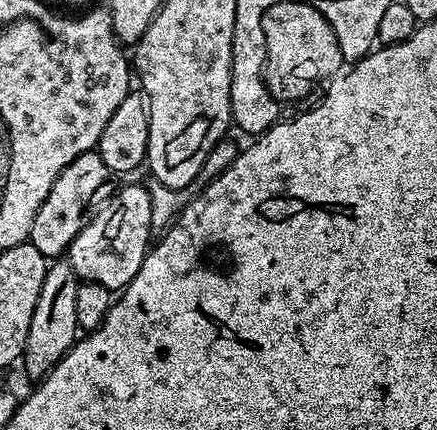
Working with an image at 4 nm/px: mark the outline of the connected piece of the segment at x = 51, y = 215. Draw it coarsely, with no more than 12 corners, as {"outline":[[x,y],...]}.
{"outline":[[97,150],[52,182],[28,243],[58,258],[116,191]]}

